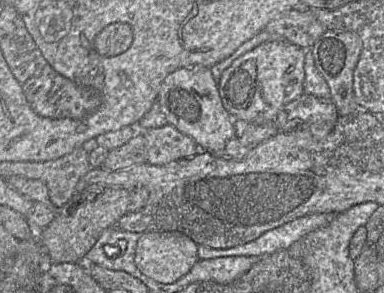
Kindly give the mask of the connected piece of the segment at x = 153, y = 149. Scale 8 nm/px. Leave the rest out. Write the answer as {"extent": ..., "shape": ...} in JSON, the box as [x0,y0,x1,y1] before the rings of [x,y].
{"extent":[140,124,200,165],"shape":[[[171,124],[140,130],[146,140],[146,159],[152,165],[165,165],[193,157],[200,150],[197,143]]]}

